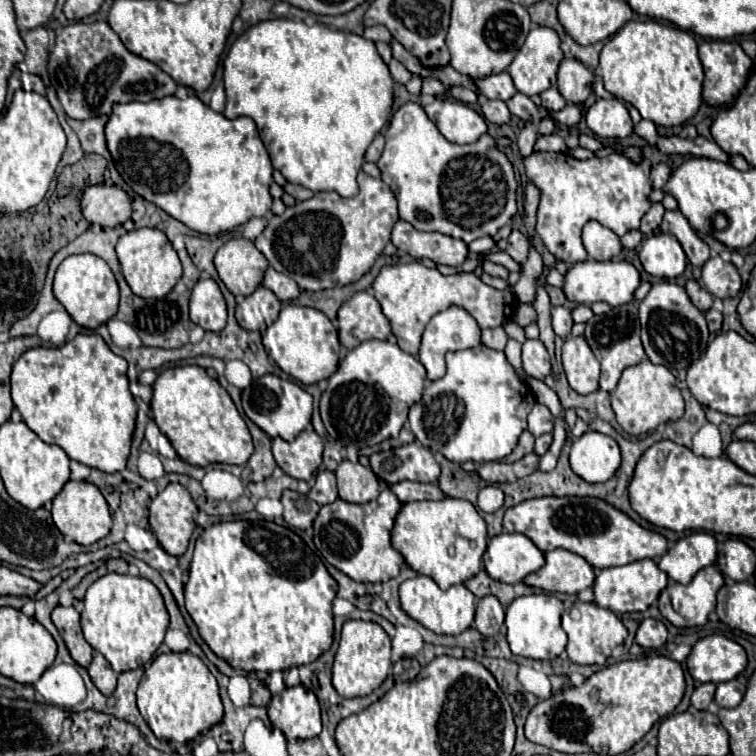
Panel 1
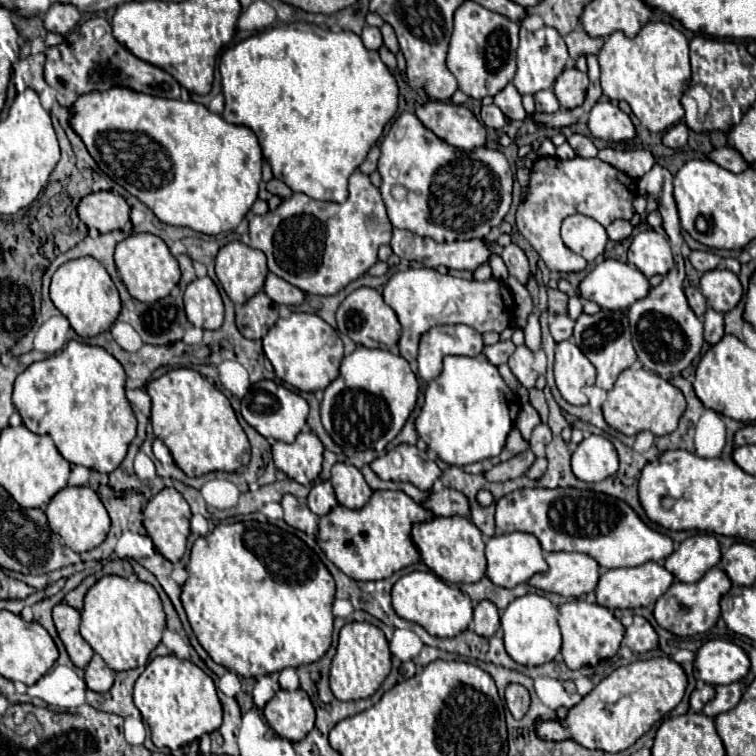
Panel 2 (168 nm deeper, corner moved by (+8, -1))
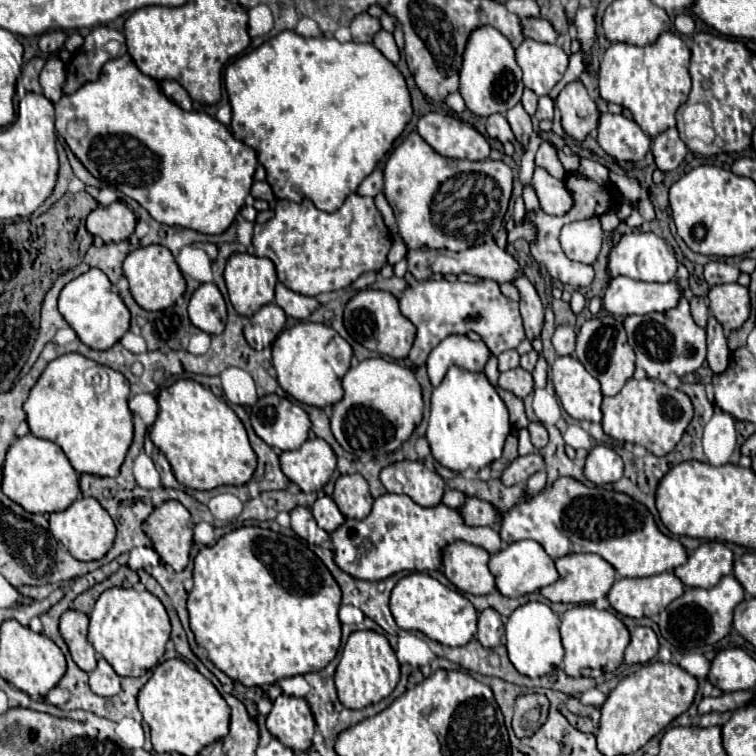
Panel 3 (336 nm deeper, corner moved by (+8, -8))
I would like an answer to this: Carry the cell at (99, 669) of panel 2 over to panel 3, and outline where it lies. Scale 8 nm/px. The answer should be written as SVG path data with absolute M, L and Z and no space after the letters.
M99 656L97 668L89 674L89 686L97 696L115 696L121 692L121 676L113 670L113 666Z

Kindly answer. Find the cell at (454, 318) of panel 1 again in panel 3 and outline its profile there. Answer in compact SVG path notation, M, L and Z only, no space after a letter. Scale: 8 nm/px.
M449 336L437 348L433 348L427 358L427 372L431 384L441 384L451 366L459 366L469 372L481 372L489 356L491 352L481 340L473 342L467 336Z

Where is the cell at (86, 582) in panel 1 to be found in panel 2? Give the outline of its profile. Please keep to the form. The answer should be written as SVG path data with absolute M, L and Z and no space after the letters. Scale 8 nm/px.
M91 575L91 577L83 579L79 587L75 587L73 591L69 591L69 593L65 595L65 603L67 603L67 605L71 605L73 609L77 609L77 611L79 611L79 609L83 607L83 597L85 597L85 593L89 591L89 587L91 587L95 581L97 581L97 577L95 577L95 575Z

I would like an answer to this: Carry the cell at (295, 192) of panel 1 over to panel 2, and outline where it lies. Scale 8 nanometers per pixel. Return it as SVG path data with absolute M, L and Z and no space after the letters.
M271 179L271 181L267 183L267 189L269 189L273 195L279 195L281 199L289 199L289 197L293 195L293 191L291 191L283 181L279 181L279 179Z

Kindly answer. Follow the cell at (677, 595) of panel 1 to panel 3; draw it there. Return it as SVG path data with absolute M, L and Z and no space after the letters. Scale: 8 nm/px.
M733 574L723 576L721 582L709 590L687 588L681 598L673 600L661 612L661 620L659 620L661 636L669 644L673 644L675 648L685 650L685 652L715 644L729 634L729 630L733 626L733 610L743 600L743 596L745 596L745 590L741 588L741 584L737 584L737 578Z

